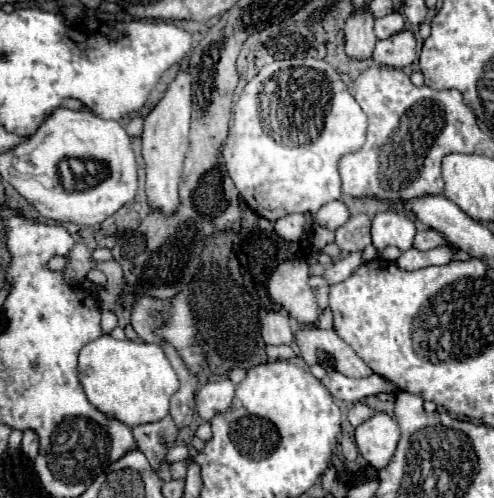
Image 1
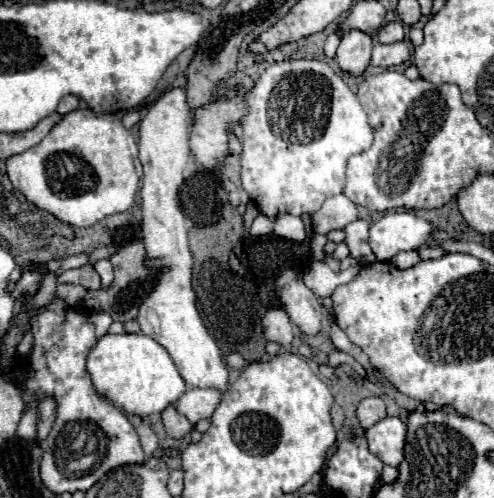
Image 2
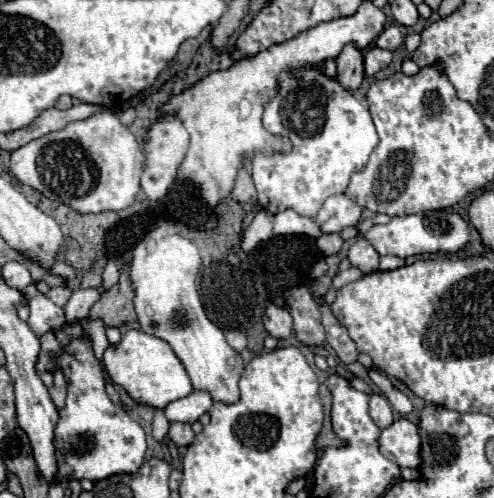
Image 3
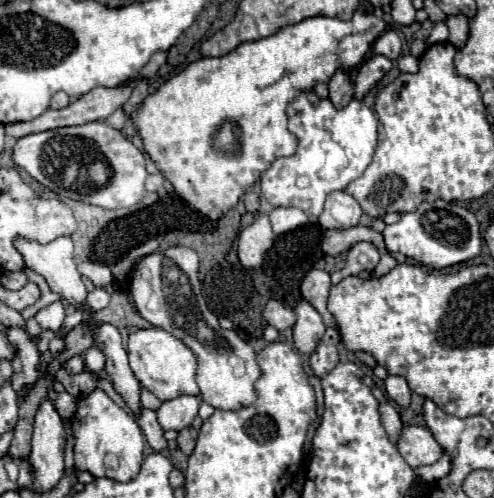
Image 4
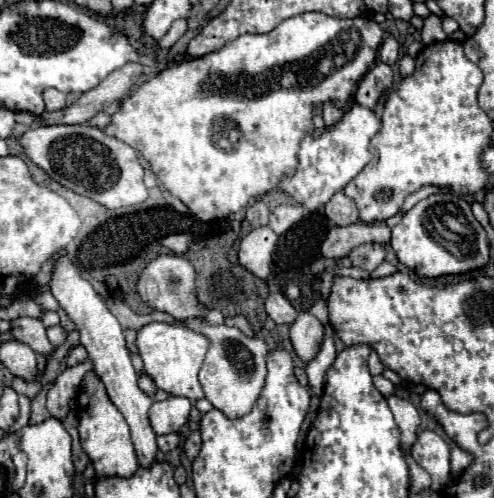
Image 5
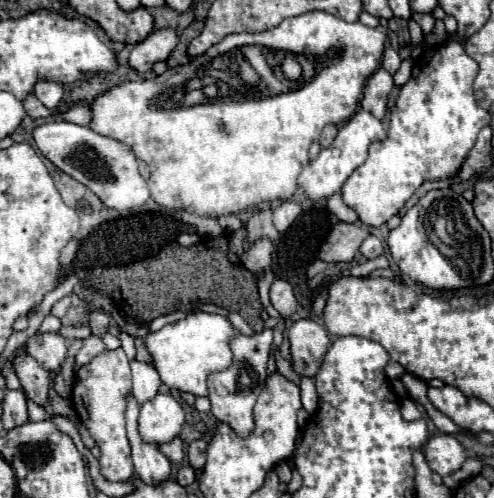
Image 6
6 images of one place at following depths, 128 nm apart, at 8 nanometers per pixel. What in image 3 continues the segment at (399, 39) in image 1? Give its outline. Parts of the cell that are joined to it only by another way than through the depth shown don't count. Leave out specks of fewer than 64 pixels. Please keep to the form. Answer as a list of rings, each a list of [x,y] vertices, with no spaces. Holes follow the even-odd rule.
[[[372,46],[372,48],[368,50],[368,54],[364,56],[364,70],[366,70],[366,76],[372,76],[372,74],[376,74],[380,68],[388,66],[388,64],[392,62],[392,56],[394,56],[394,52],[384,52],[382,48]]]

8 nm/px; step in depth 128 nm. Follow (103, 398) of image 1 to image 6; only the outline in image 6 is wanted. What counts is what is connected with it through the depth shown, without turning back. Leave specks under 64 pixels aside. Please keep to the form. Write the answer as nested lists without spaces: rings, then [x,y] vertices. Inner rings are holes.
[[[192,312],[186,320],[164,326],[158,332],[148,332],[144,338],[146,350],[152,356],[154,368],[160,380],[178,392],[190,392],[194,396],[206,396],[206,376],[216,370],[224,370],[232,364],[232,352],[228,340],[236,334],[234,326],[218,314]]]

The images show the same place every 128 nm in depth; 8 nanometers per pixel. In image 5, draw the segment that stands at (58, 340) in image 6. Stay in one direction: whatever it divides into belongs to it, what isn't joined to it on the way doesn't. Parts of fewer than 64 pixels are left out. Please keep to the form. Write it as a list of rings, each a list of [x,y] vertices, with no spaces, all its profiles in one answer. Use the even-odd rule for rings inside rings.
[[[16,318],[12,320],[12,336],[24,344],[28,344],[34,352],[42,352],[46,356],[52,354],[54,346],[50,344],[50,340],[46,338],[46,328],[42,326],[40,320],[36,318]]]

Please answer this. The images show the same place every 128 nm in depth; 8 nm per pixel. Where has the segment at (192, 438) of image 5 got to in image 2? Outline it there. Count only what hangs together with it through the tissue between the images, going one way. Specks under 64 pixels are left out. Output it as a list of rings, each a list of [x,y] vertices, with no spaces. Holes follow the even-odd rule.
[[[170,404],[162,412],[162,422],[164,422],[166,434],[172,438],[184,438],[192,430],[190,420],[186,416],[180,416],[180,412],[176,412],[176,404]]]

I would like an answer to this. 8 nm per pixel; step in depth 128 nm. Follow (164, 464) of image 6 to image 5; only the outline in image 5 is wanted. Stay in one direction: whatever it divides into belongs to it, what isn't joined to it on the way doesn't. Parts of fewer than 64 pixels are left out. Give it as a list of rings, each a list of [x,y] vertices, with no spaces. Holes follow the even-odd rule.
[[[70,252],[54,256],[50,290],[52,290],[54,298],[58,300],[58,304],[66,310],[68,318],[78,328],[80,344],[88,350],[88,358],[94,362],[94,372],[104,382],[110,400],[124,414],[124,418],[126,418],[126,422],[132,430],[132,442],[134,442],[134,448],[136,448],[138,462],[148,468],[154,462],[156,450],[158,450],[156,434],[154,434],[154,430],[150,426],[150,420],[148,420],[148,408],[152,406],[154,398],[144,394],[138,386],[138,374],[132,366],[130,352],[126,348],[126,340],[124,340],[124,334],[122,334],[122,328],[120,328],[118,320],[110,314],[105,301],[94,292],[90,282],[80,276],[80,270],[76,266],[76,258]]]

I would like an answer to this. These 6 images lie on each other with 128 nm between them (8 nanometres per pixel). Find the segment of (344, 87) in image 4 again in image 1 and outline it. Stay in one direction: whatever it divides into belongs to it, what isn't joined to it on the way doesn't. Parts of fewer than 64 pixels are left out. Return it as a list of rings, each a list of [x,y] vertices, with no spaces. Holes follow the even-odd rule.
[[[366,4],[360,12],[352,12],[346,20],[346,52],[352,58],[370,58],[376,36],[374,36],[374,16],[370,6]]]

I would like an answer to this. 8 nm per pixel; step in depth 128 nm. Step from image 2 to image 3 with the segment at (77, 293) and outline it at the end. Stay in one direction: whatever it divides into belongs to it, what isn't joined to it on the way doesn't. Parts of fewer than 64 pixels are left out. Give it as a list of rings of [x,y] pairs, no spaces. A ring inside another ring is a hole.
[[[58,286],[58,288],[50,288],[48,290],[48,298],[54,302],[54,304],[58,304],[58,306],[66,306],[66,302],[68,302],[68,298],[70,298],[70,294],[72,294],[72,290],[68,288],[68,286]]]

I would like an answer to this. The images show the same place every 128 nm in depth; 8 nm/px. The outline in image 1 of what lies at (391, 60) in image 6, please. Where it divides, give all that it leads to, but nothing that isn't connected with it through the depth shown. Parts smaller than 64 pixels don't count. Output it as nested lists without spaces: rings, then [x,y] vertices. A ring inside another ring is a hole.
[[[392,12],[388,16],[382,16],[382,18],[376,18],[376,24],[374,24],[374,32],[376,36],[382,40],[382,38],[388,38],[396,32],[400,32],[404,28],[404,16],[400,12]]]

